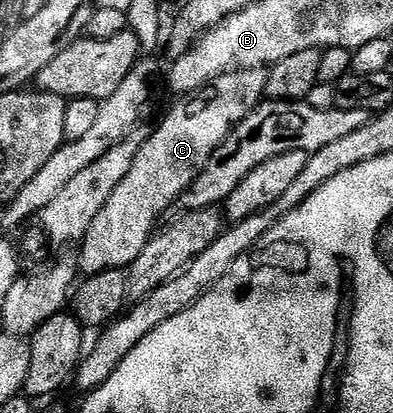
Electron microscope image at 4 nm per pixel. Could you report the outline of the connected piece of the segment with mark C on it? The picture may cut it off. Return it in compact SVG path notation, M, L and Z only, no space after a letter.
M262 69L232 70L229 74L220 75L194 96L176 101L179 103L160 120L159 127L148 133L133 160L133 168L129 168L125 180L121 180L121 184L113 188L113 196L109 196L105 208L97 212L97 220L89 224L89 232L85 232L78 247L80 248L79 254L77 253L78 269L87 276L100 274L106 270L126 271L127 267L133 264L133 260L137 260L151 235L156 233L160 225L159 217L174 202L178 203L182 199L184 192L193 184L193 180L197 180L199 173L209 164L211 153L227 139L229 132L233 132L233 128L237 128L237 124L241 124L241 120L245 120L245 116L249 116L249 112L253 112L255 107L264 101L266 89L267 74Z

